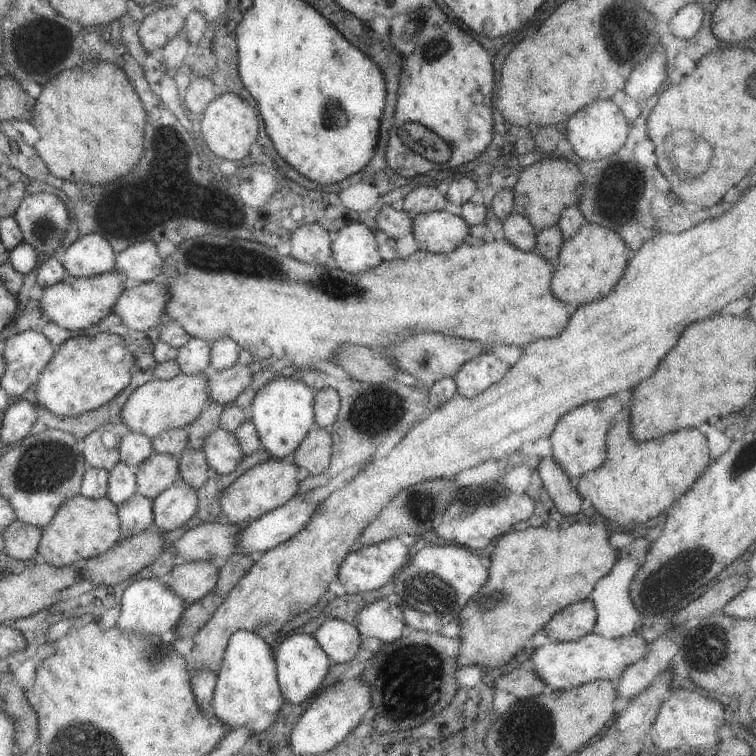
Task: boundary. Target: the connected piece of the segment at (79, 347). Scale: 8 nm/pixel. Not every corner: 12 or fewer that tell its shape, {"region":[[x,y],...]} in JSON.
{"region":[[119,336],[59,345],[34,386],[35,405],[75,417],[130,380]]}

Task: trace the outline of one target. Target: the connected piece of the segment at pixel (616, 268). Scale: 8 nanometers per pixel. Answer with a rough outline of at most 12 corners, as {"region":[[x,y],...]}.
{"region":[[607,223],[565,240],[556,225],[533,251],[555,266],[550,293],[578,306],[608,294],[628,246]]}

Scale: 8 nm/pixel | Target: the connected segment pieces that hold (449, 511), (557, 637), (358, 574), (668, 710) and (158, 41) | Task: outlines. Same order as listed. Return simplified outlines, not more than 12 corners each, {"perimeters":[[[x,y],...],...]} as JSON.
{"perimeters":[[[501,486],[463,488],[435,536],[468,551],[526,520],[532,499]],[[584,599],[559,610],[543,626],[549,642],[592,632],[596,613]],[[397,537],[359,546],[339,564],[347,595],[376,590],[407,563]],[[671,689],[649,728],[657,751],[717,745],[725,709]],[[173,5],[145,16],[136,36],[157,53],[178,35],[184,19]]]}

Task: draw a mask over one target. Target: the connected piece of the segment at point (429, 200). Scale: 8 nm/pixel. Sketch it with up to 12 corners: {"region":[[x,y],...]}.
{"region":[[419,185],[401,200],[410,218],[444,211],[446,196],[437,188]]}

